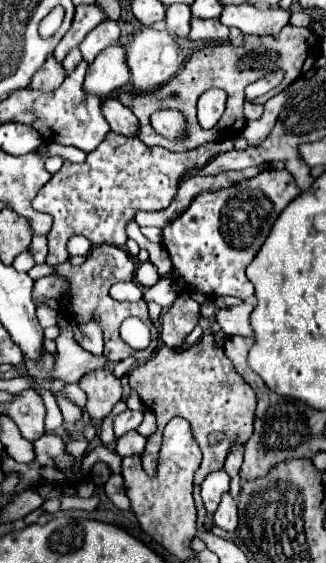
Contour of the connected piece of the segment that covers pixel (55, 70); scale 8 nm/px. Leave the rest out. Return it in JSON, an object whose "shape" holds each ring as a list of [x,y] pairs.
{"shape":[[[48,57],[46,63],[32,77],[32,85],[36,89],[42,89],[42,91],[58,89],[62,81],[64,81],[64,69],[62,69],[62,65],[54,57]]]}

